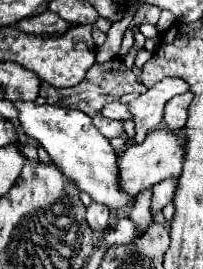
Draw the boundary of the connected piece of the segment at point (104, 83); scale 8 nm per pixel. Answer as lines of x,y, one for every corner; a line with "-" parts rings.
95,64
93,68
89,68
87,76
83,78
83,82
79,82
77,86
73,88
67,88
67,92
59,92
57,88
49,86
49,84
41,84
41,96
49,102
49,104
55,104
55,106
67,106
67,108
77,108
81,112
85,112
91,120
93,120
93,126
105,136
105,138
115,138
115,136
125,136
125,130
123,130
123,124
119,120
109,120
109,118
103,118
101,114
101,108
107,104
107,102
113,102
113,100
119,100
123,94
127,92
143,92
141,84
137,84
135,80
135,74
131,70
127,70
125,66
119,66
119,68
107,68
107,66
99,66

